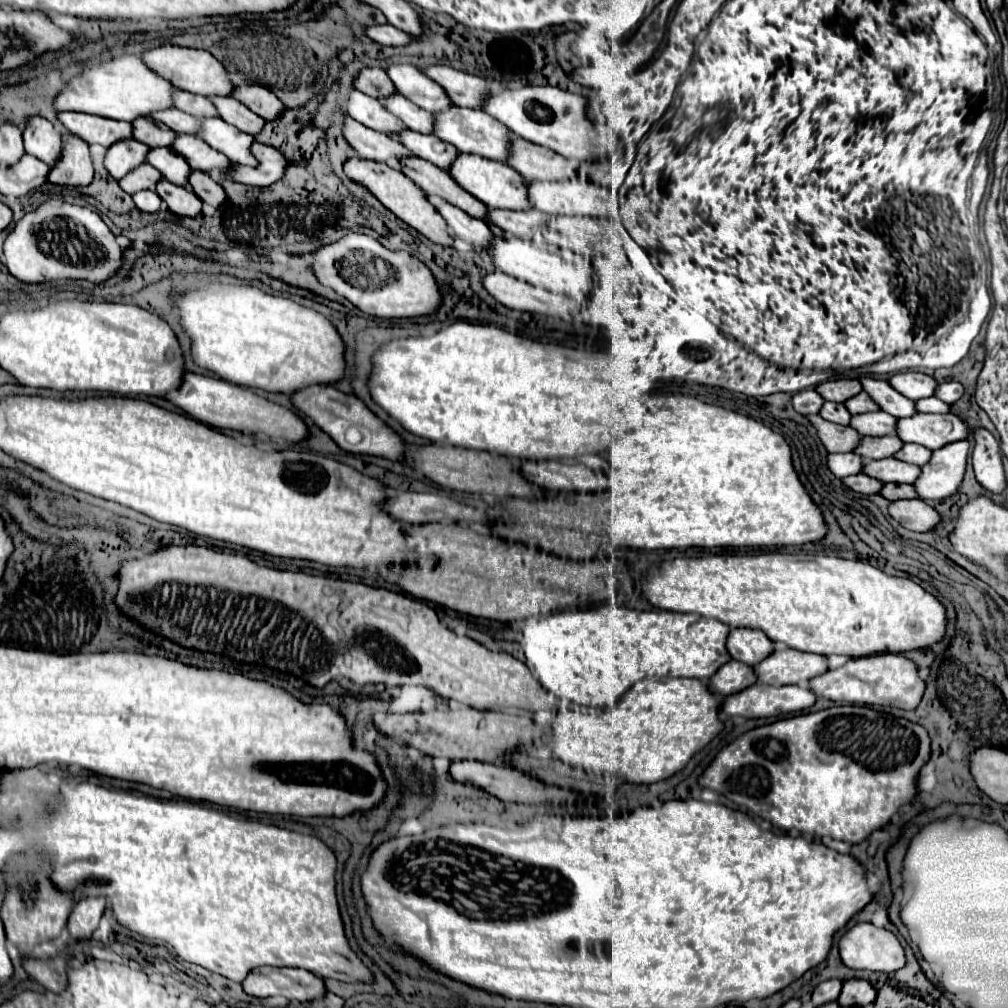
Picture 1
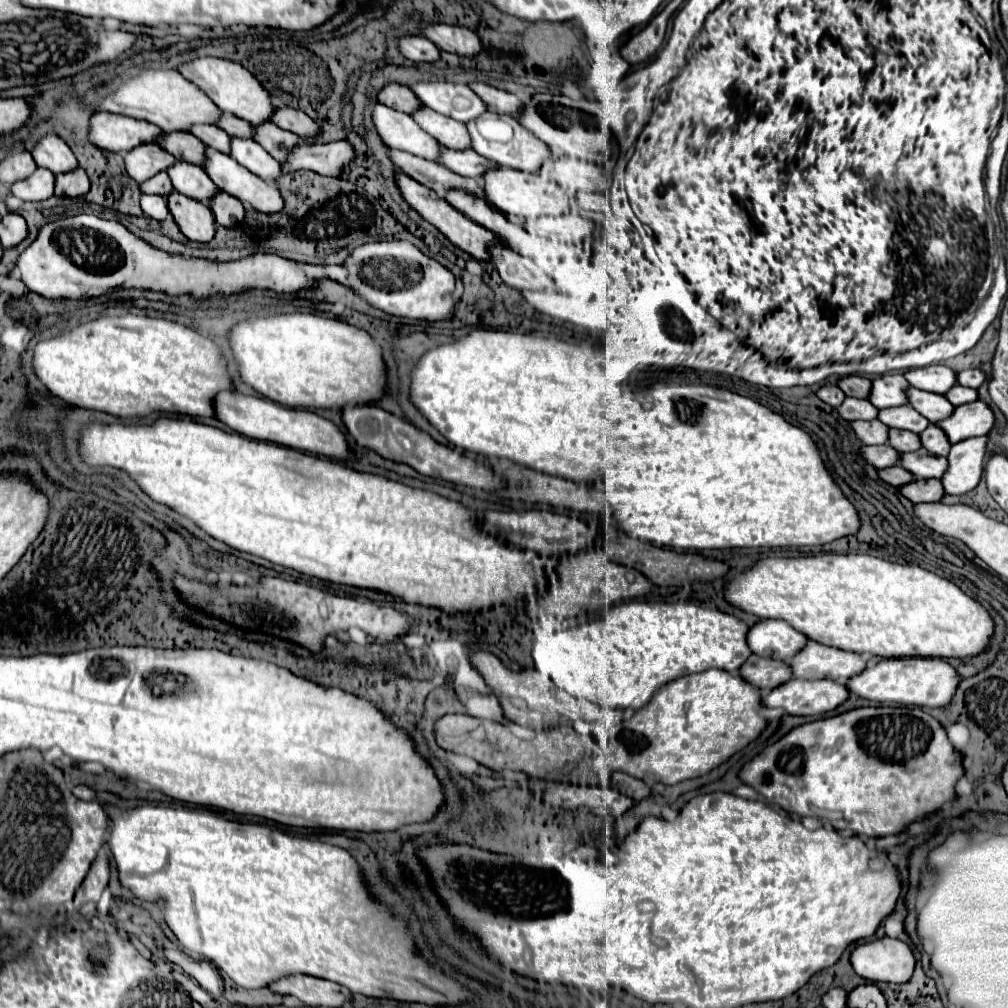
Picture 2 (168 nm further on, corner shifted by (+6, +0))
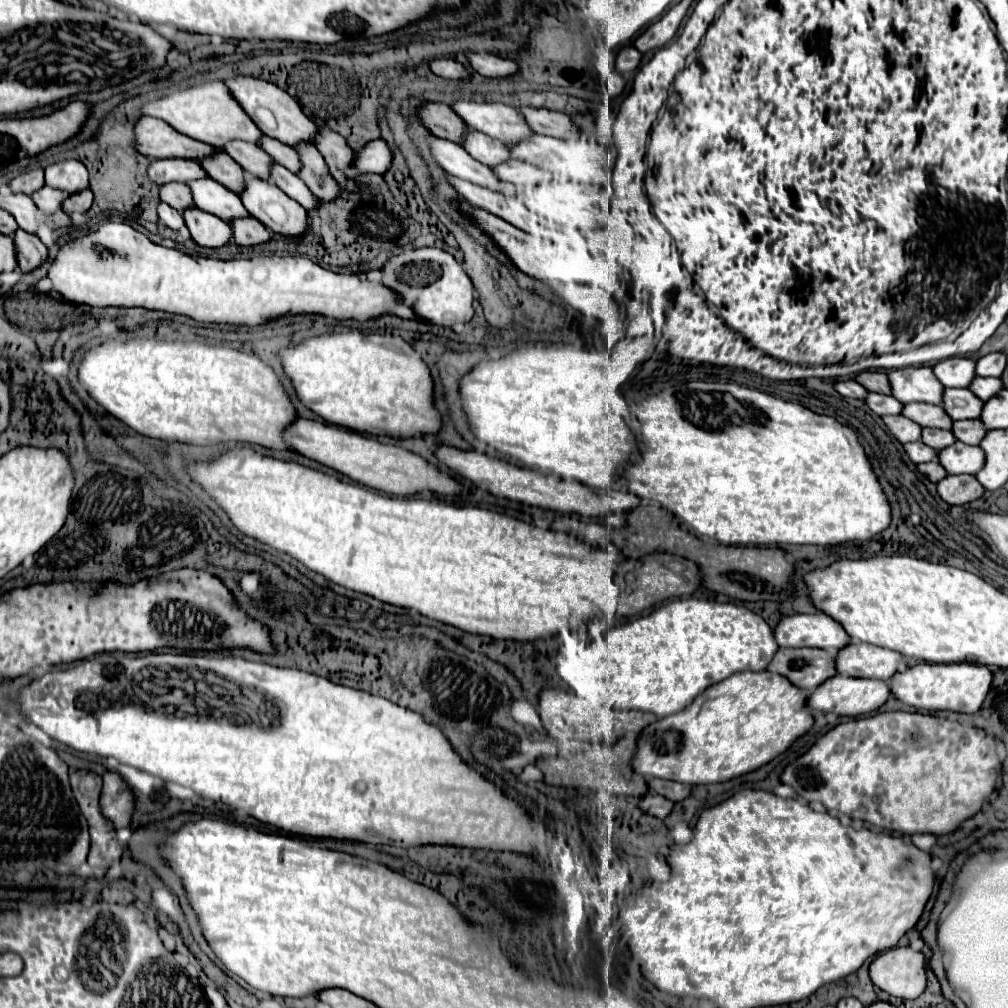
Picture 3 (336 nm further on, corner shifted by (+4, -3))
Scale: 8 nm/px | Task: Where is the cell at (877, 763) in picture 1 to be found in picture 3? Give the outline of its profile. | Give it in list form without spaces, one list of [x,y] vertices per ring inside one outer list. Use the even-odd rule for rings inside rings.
[[[884,712],[844,722],[830,730],[784,770],[782,782],[794,786],[808,802],[822,802],[828,812],[848,814],[852,820],[862,820],[882,830],[898,834],[950,834],[964,820],[976,816],[986,798],[998,790],[1000,764],[996,742],[984,730],[932,714]]]

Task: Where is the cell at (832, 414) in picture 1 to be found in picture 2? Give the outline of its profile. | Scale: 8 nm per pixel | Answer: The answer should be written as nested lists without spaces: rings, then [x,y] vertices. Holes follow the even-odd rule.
[[[846,397],[836,411],[838,411],[838,417],[844,419],[844,421],[876,419],[876,413],[878,413],[878,409],[874,405],[870,405],[870,401],[866,401],[866,399],[852,399],[852,397]]]

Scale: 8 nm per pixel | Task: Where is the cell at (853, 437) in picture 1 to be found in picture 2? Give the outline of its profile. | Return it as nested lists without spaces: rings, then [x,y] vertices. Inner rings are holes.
[[[852,421],[850,427],[862,445],[884,445],[888,439],[888,427],[880,421]]]

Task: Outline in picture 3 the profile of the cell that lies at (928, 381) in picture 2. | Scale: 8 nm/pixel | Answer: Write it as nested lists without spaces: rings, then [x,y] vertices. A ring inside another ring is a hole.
[[[966,356],[948,358],[934,366],[934,374],[938,376],[938,380],[942,384],[946,384],[946,388],[968,388],[972,384],[972,380],[976,378],[974,376],[976,362],[978,360],[966,358]]]

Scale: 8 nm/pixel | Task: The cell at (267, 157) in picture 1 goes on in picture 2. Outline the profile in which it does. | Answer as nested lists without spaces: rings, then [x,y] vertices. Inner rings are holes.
[[[300,141],[294,145],[286,161],[280,163],[282,171],[300,171],[300,169],[310,169],[320,175],[332,175],[338,177],[340,169],[352,159],[352,147],[346,141],[336,141],[336,143],[304,143]]]

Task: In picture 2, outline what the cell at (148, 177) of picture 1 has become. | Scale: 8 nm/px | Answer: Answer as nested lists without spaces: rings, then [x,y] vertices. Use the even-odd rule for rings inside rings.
[[[160,171],[154,177],[150,177],[148,181],[142,181],[140,183],[140,191],[142,193],[154,193],[154,195],[162,195],[162,197],[166,197],[172,189],[174,187],[172,187],[170,177],[168,177],[166,171]]]

